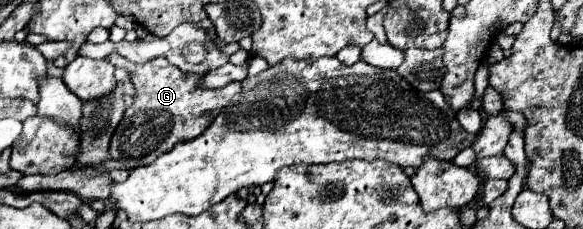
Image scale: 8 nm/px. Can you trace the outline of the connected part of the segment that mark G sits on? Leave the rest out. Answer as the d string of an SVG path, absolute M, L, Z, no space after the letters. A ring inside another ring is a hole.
M110 53L106 59L116 68L126 67L136 89L134 103L126 109L126 117L122 117L122 125L118 125L110 141L110 157L122 161L130 169L150 165L164 149L170 151L176 143L196 139L200 133L206 131L206 127L214 121L222 107L226 107L230 99L242 89L238 81L232 81L230 85L224 85L220 89L202 89L198 85L198 81L202 81L202 75L182 73L178 67L170 65L170 61L162 57L142 65L132 63L118 53ZM152 135L156 135L154 143L148 141L148 137Z

